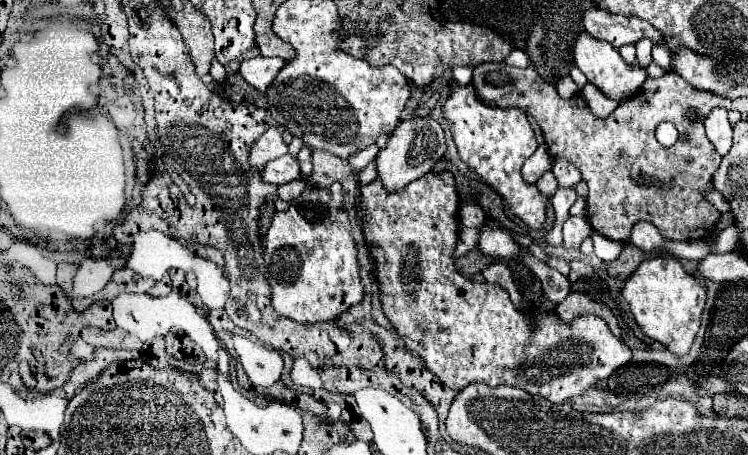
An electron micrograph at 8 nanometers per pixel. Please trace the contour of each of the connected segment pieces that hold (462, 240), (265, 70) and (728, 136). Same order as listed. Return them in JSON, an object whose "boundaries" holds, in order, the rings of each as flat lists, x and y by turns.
{"boundaries":[[[464,228,458,236,458,246,454,250,454,258,470,252,474,246,476,246,476,240,478,240,479,230,476,228]],[[256,56,250,60,242,60,240,62,240,74,242,78,254,86,260,92,266,92,266,88,270,86,270,82,274,80,274,76,278,74,278,70,284,66,286,62,282,58,266,58,266,56]],[[714,108,712,114,706,118,706,136,720,156,728,154,732,146,732,126,724,108]]]}

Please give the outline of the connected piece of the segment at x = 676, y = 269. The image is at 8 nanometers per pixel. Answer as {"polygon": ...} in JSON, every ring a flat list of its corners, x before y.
{"polygon":[[644,260,638,270,624,282,622,296,630,304,638,326,648,338,664,344,670,352,678,356,688,354,694,336,700,328,700,314,706,304,706,288,702,282,696,282,692,276,688,276,678,260]]}

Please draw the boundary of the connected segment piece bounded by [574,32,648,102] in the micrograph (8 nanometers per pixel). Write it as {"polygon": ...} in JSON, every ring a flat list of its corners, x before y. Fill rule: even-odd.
{"polygon":[[586,32,580,34,580,38,576,40,574,62,586,74,590,84,594,84,598,90,602,90,602,94,606,98,612,98,612,100,618,100,618,102,634,98,642,90,642,86,648,78,648,74,642,66,624,62,624,58,620,56,620,52,616,48,608,46,608,42,602,42,602,40,596,40,596,38,588,36]]}

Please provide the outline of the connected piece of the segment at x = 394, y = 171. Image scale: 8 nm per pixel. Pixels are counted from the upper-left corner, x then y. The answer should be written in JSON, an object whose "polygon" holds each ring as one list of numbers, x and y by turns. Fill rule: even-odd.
{"polygon":[[410,116,408,120,400,122,390,138,390,142,386,144,386,148,382,152,378,152,376,156,376,172,378,172,378,180,382,182,382,186,388,192,394,190,402,190,408,182,428,174,432,170,432,166,442,160,442,154,446,154,446,142,444,142,444,130,442,126,430,118,430,116]]}

